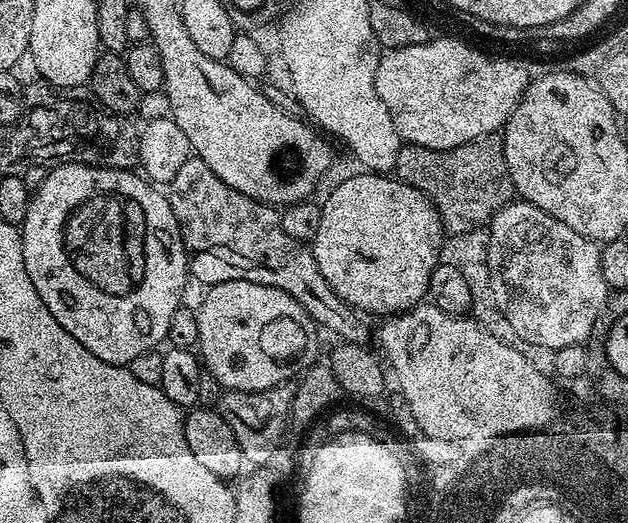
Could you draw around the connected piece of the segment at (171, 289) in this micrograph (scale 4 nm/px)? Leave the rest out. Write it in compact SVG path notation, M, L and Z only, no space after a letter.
M59 164L51 167L47 178L41 183L40 188L32 193L28 214L20 225L22 233L22 253L24 254L24 266L28 270L28 278L32 278L32 286L36 286L36 294L44 298L44 306L96 358L100 358L109 364L120 364L128 366L132 358L139 354L155 351L158 343L163 343L168 334L168 322L172 322L172 314L183 303L182 291L186 288L188 281L188 265L186 262L186 251L182 235L176 222L176 214L172 214L172 206L165 191L159 190L149 180L143 178L137 171L125 168L99 168L93 164Z

